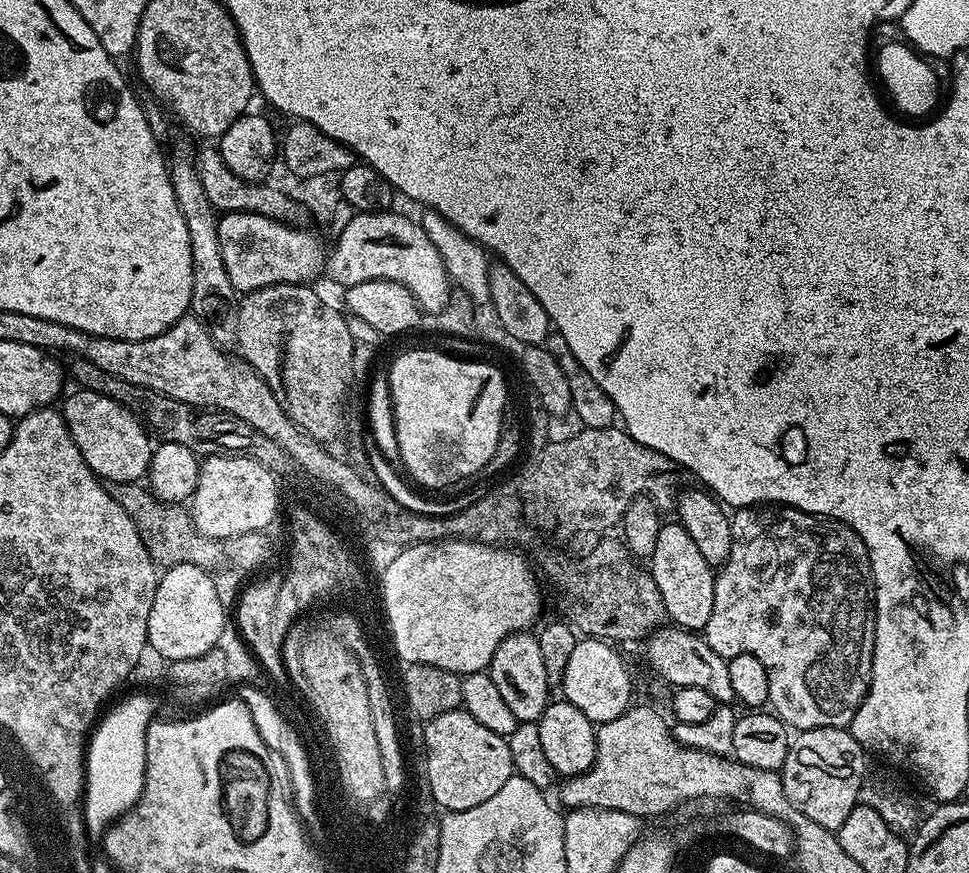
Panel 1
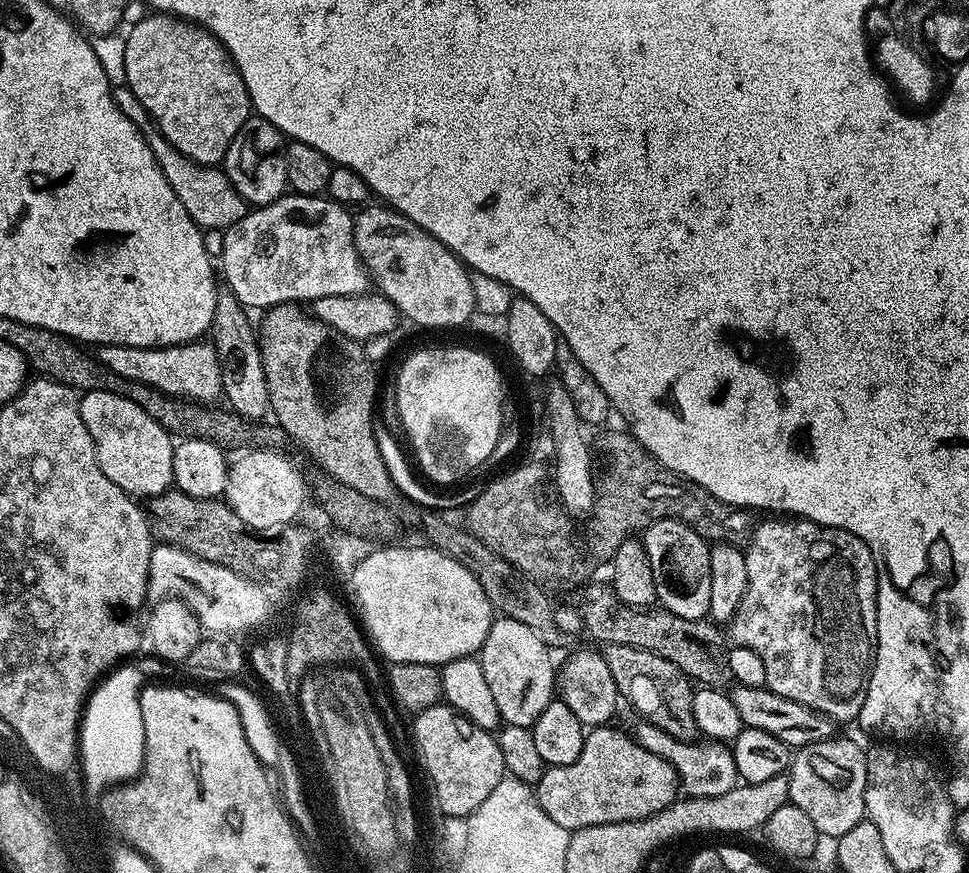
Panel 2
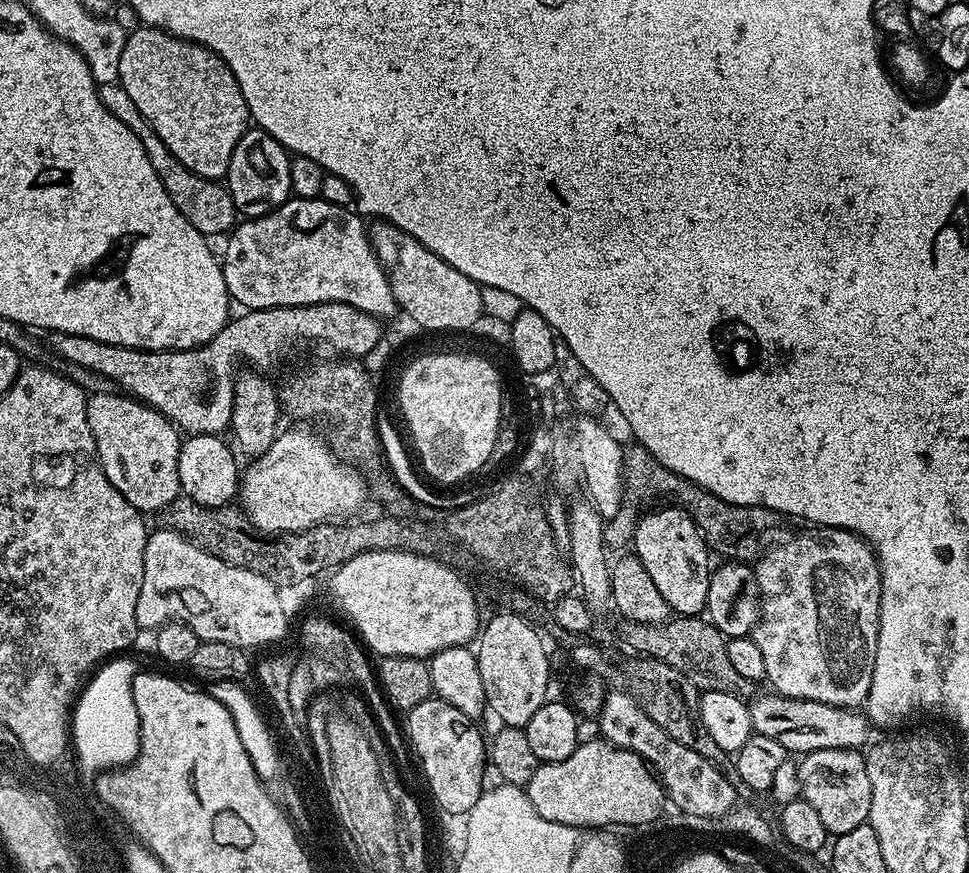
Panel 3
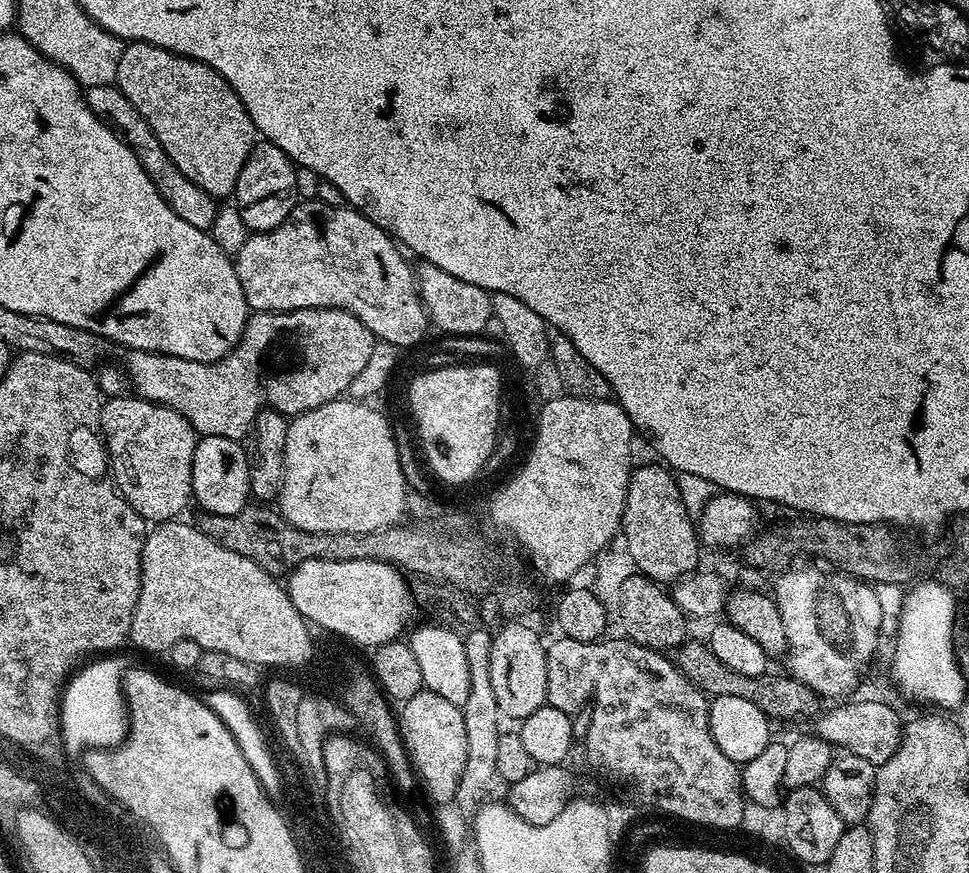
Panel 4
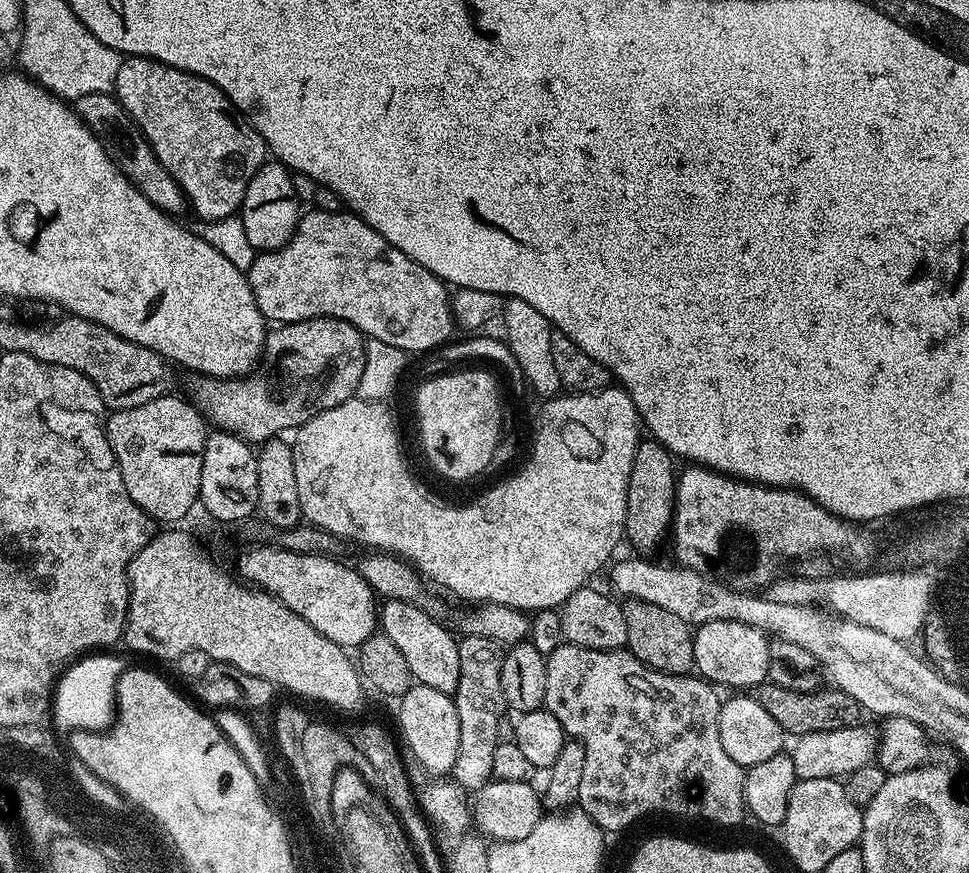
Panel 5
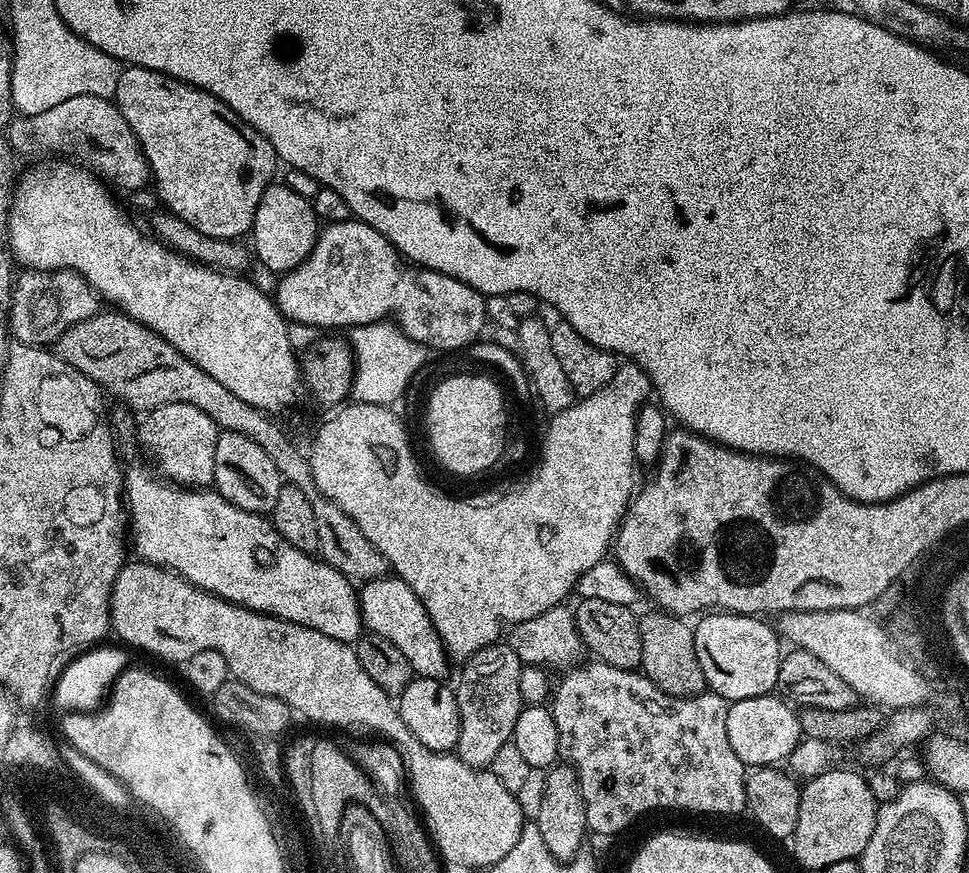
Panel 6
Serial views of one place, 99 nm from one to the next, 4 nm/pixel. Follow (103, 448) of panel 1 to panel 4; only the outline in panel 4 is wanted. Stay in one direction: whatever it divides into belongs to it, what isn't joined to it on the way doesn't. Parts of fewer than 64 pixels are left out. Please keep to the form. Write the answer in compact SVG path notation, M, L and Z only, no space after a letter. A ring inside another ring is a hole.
M135 394L105 399L100 406L100 432L108 449L110 476L119 492L145 522L177 519L192 495L192 463L198 433L165 404L152 404Z

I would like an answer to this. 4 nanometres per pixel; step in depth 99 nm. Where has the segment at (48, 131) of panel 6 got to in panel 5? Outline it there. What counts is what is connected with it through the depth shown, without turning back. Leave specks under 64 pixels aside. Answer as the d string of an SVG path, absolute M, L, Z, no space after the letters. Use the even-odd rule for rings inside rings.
M99 92L98 94L79 96L74 102L74 107L82 118L84 125L98 139L103 140L109 156L120 167L120 171L124 173L125 178L143 196L150 198L150 202L154 202L154 206L158 206L173 218L183 217L183 212L187 213L189 211L188 199L184 197L184 191L181 190L179 182L170 175L166 166L162 166L162 162L156 157L152 147L148 145L148 140L142 134L142 130L136 125L132 115L121 106L115 95Z

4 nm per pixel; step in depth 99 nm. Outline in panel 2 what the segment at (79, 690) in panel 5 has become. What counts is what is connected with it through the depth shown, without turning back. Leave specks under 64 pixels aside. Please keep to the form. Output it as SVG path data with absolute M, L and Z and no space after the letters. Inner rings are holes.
M131 664L114 668L93 689L81 717L78 737L85 791L102 794L135 779L143 769L145 730L142 726L140 694L145 687L143 674Z

